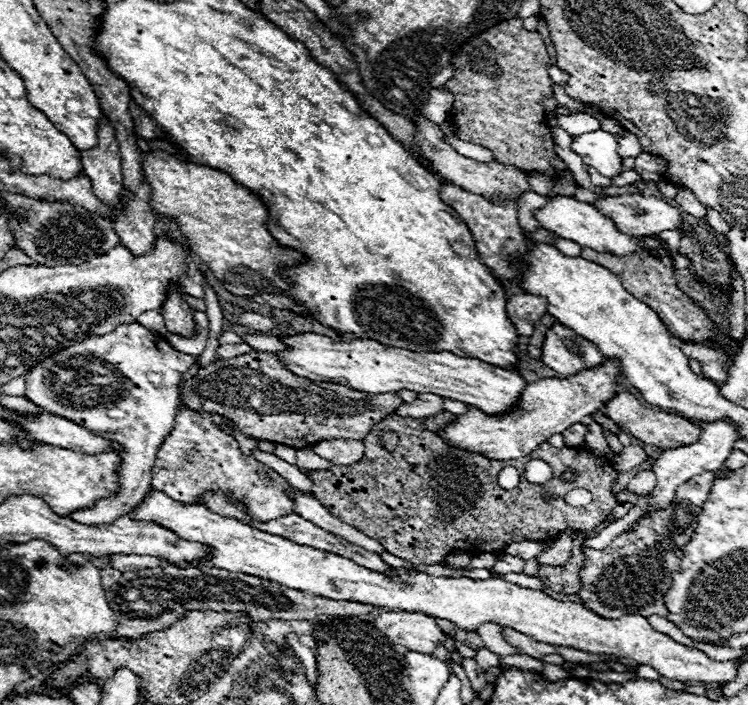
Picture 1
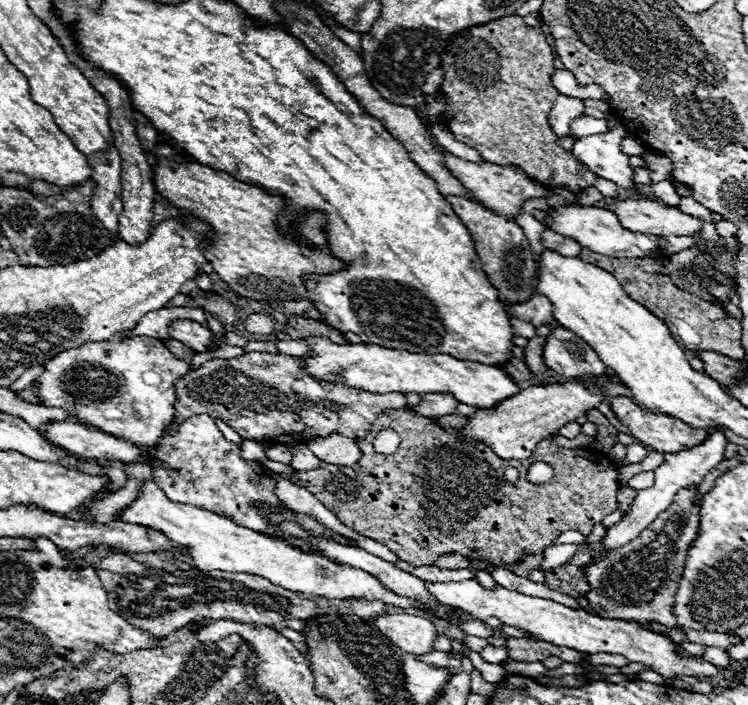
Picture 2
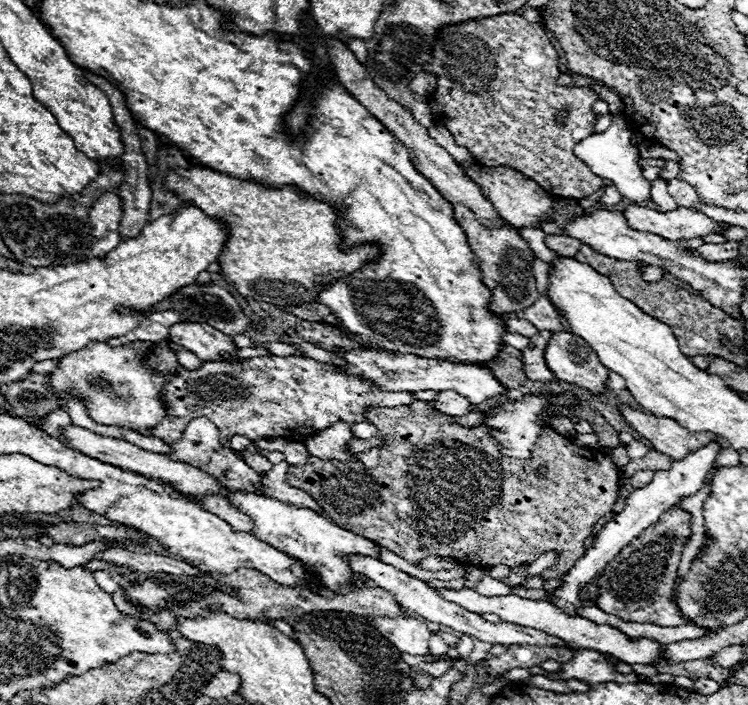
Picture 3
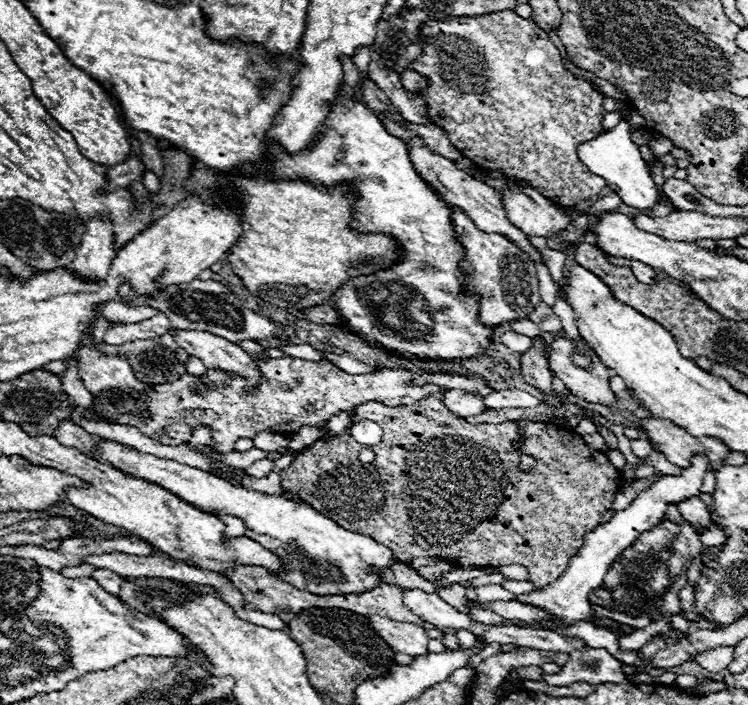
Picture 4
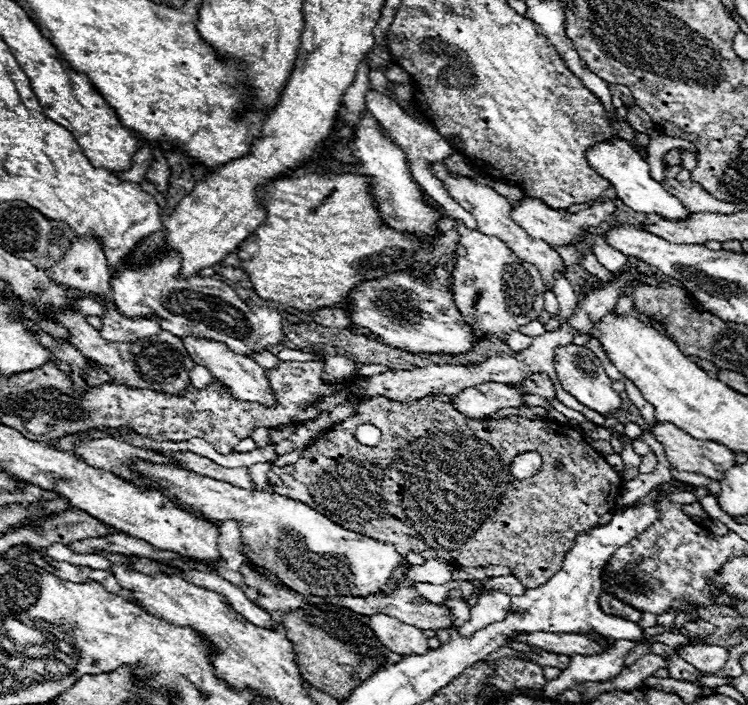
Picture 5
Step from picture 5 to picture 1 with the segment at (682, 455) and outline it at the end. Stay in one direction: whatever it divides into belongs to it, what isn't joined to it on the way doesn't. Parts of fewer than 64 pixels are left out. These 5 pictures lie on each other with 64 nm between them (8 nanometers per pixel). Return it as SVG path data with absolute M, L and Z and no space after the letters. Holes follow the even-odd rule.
M630 392L616 394L612 400L608 400L608 404L604 404L602 412L610 420L614 420L618 426L628 428L634 438L642 440L644 444L654 444L662 450L672 450L676 446L688 446L688 444L694 444L700 438L700 428L696 424L686 422L684 418L680 418L676 414L666 414L658 408L650 408L650 406L644 404L644 400L640 400L638 396L634 396Z

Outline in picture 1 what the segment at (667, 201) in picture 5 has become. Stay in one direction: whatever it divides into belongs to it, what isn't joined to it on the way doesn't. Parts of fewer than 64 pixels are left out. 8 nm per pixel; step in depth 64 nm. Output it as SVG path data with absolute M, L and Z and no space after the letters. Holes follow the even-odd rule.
M596 130L582 136L572 136L570 144L572 152L576 152L584 164L596 168L602 176L614 178L622 174L622 156L618 154L618 136Z

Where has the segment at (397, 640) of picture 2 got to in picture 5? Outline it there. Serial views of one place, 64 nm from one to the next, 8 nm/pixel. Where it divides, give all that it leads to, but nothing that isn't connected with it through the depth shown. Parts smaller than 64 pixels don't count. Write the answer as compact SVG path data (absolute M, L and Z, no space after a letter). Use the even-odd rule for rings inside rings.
M374 614L370 616L370 628L380 638L380 642L396 654L424 654L428 650L428 638L422 634L422 630L404 624L398 618Z

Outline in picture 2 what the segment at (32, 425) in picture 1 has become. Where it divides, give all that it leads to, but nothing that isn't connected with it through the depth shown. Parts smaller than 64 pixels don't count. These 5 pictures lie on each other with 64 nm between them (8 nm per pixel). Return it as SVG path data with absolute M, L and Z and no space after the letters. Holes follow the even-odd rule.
M72 420L50 424L44 432L50 442L56 442L60 448L70 450L76 456L96 458L96 460L118 460L122 464L138 462L144 458L144 452L128 442L122 442L110 434L84 428Z

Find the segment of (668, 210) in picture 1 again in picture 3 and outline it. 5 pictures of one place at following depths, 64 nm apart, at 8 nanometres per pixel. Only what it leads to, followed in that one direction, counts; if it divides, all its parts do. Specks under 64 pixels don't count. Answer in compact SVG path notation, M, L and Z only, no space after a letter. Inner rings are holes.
M630 204L624 210L624 216L634 230L658 234L666 240L690 240L702 238L706 234L724 234L724 222L714 222L702 212L676 208L672 212L656 212L648 206Z

